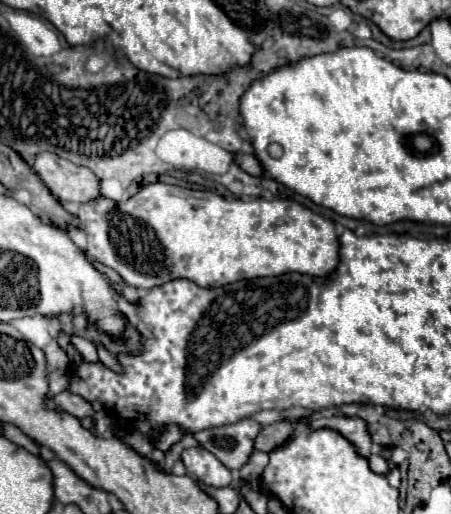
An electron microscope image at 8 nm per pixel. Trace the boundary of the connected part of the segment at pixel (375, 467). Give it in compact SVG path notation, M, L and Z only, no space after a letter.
M372 454L370 458L368 458L368 462L370 462L370 468L372 468L372 472L376 472L376 474L382 474L382 476L386 476L388 474L388 470L390 470L390 466L388 466L388 462L380 456L380 454Z

